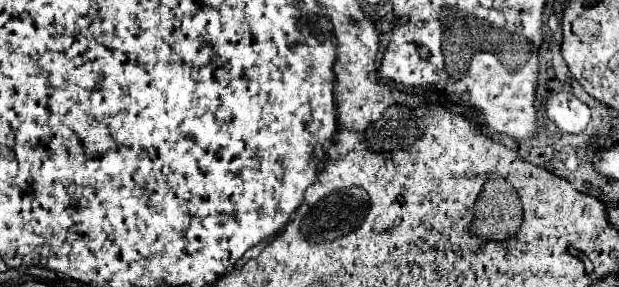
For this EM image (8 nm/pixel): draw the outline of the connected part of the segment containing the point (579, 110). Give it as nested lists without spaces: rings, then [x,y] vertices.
[[[568,91],[554,93],[546,101],[546,115],[564,133],[582,133],[590,121],[590,107]]]

